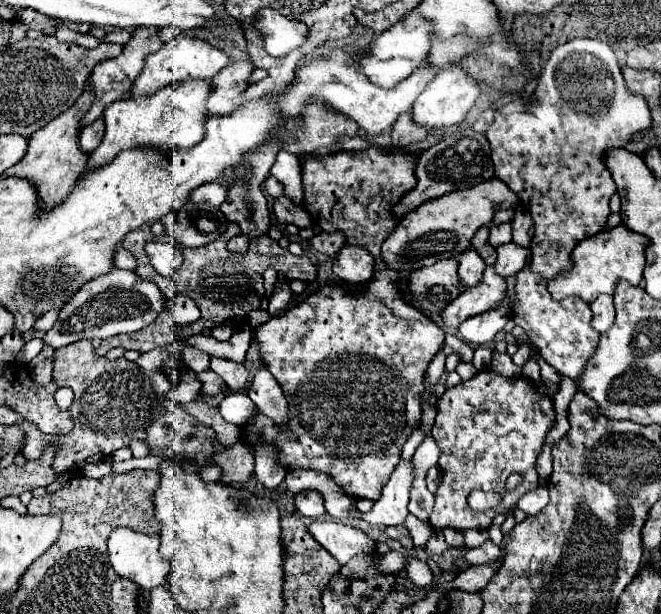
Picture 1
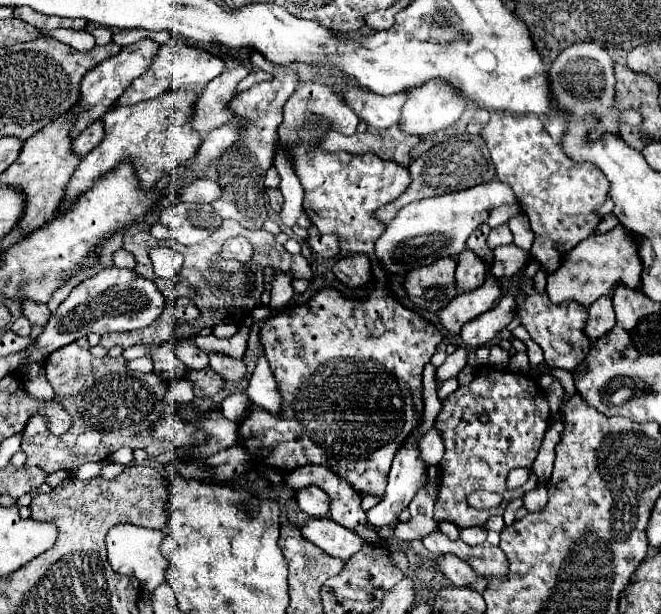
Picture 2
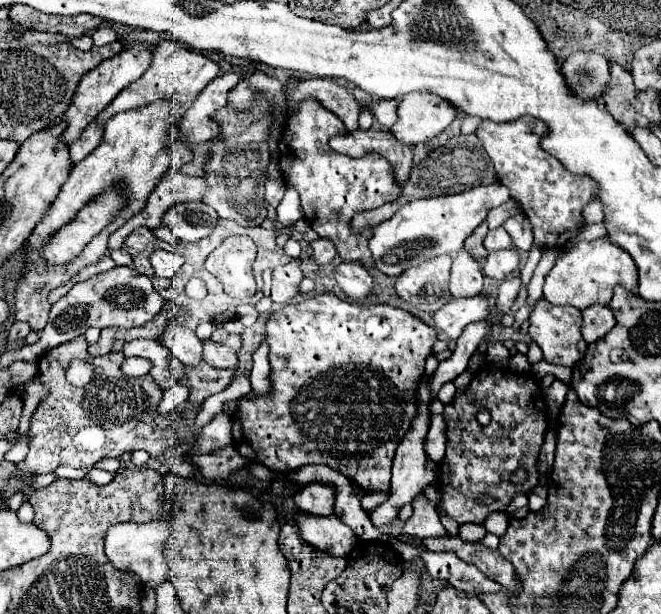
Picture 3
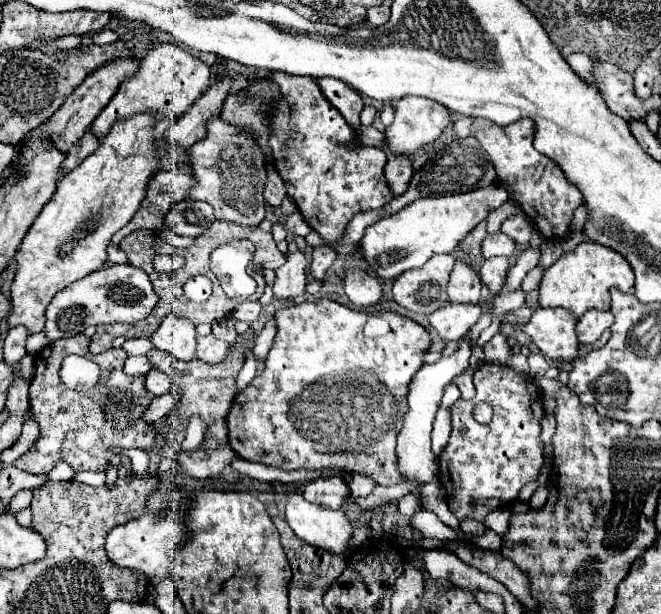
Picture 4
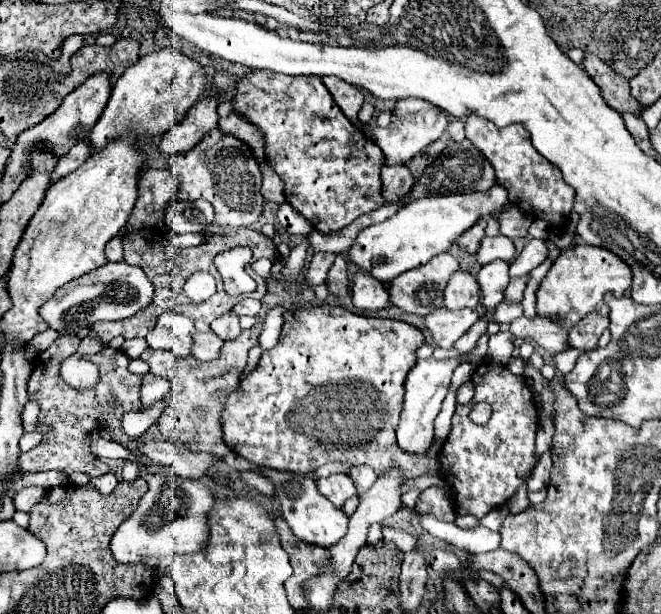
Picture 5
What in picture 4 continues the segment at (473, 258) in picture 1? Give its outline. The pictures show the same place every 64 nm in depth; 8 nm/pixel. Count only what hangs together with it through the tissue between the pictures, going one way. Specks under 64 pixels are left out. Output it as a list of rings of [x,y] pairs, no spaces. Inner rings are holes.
[[[456,260],[456,266],[450,274],[450,282],[448,282],[448,300],[452,304],[478,304],[480,302],[480,276],[466,266],[464,262]]]

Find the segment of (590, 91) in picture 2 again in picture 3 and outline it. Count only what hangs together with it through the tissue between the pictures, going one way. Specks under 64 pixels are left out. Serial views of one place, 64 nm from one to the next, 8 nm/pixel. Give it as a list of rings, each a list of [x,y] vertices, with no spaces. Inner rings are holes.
[[[574,52],[564,64],[564,76],[572,84],[572,90],[584,98],[598,98],[608,86],[608,66],[610,62],[596,52]]]

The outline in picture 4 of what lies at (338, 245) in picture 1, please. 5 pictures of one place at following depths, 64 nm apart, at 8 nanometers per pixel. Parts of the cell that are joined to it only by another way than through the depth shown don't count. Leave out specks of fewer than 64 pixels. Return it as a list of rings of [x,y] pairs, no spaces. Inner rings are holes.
[[[320,246],[314,248],[312,252],[312,264],[310,264],[310,274],[314,280],[322,282],[326,276],[326,270],[332,266],[332,262],[336,260],[336,252],[330,246]]]

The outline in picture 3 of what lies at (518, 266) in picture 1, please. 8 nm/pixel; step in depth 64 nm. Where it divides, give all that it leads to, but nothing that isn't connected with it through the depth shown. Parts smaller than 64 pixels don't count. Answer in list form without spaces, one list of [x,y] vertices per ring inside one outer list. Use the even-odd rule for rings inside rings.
[[[502,250],[496,254],[488,254],[484,266],[482,266],[482,274],[500,282],[504,280],[510,272],[514,272],[518,268],[518,252],[516,250]]]

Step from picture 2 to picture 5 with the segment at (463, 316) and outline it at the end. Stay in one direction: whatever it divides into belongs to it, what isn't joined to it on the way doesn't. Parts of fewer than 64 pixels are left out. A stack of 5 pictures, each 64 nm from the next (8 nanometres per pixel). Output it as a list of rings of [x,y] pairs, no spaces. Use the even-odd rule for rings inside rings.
[[[438,308],[424,318],[424,326],[432,334],[432,340],[438,348],[454,348],[454,342],[464,336],[472,324],[478,322],[478,312],[474,308],[464,310],[444,310]]]

